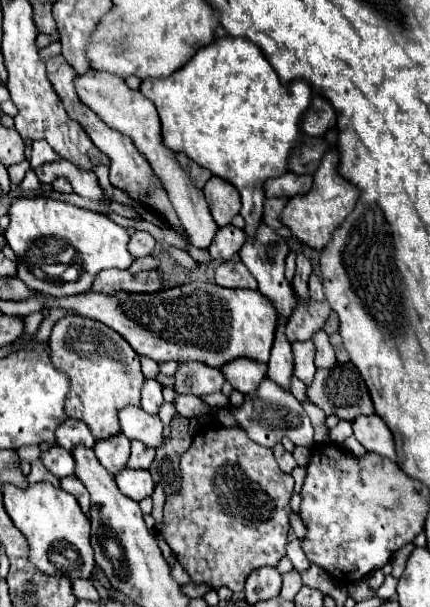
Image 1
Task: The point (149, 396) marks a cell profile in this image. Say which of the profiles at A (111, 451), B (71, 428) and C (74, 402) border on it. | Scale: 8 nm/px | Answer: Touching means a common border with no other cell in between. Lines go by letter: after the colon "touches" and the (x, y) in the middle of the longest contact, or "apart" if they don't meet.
A: apart
B: apart
C: touches (140, 392)

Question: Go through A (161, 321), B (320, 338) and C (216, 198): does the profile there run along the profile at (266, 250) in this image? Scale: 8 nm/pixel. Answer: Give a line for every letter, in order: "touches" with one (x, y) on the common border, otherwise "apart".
A: touches (269, 301)
B: apart
C: apart

